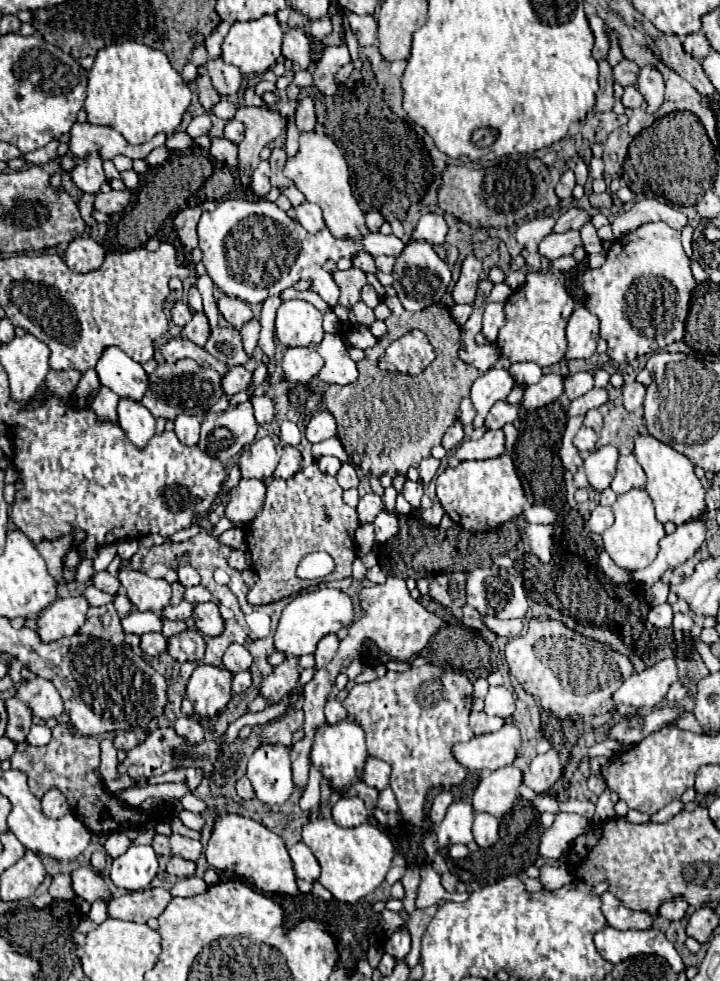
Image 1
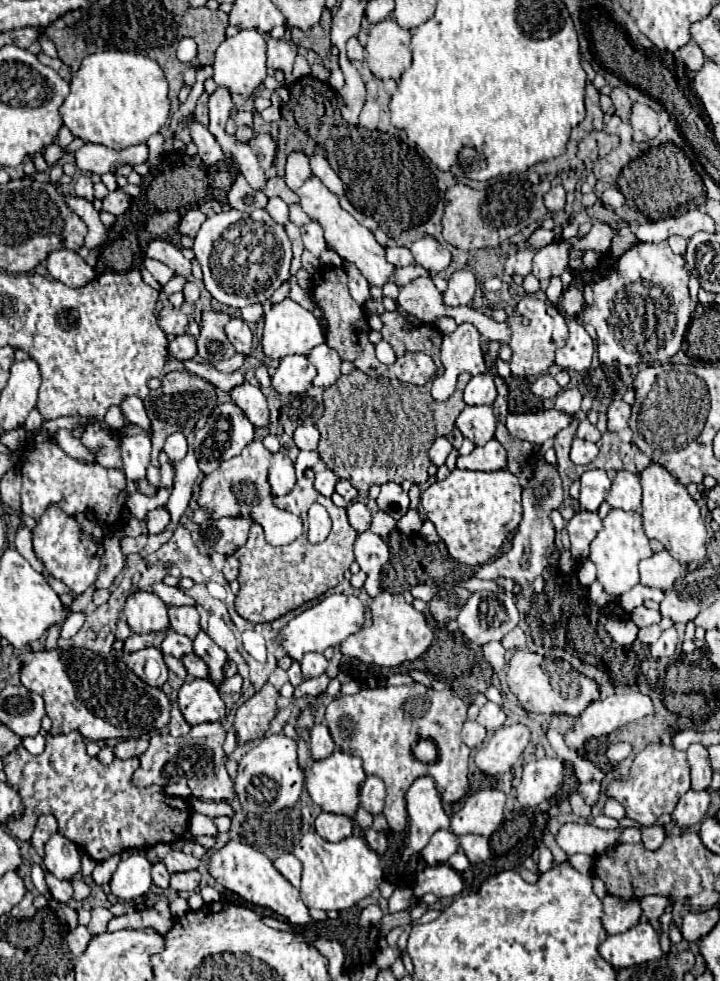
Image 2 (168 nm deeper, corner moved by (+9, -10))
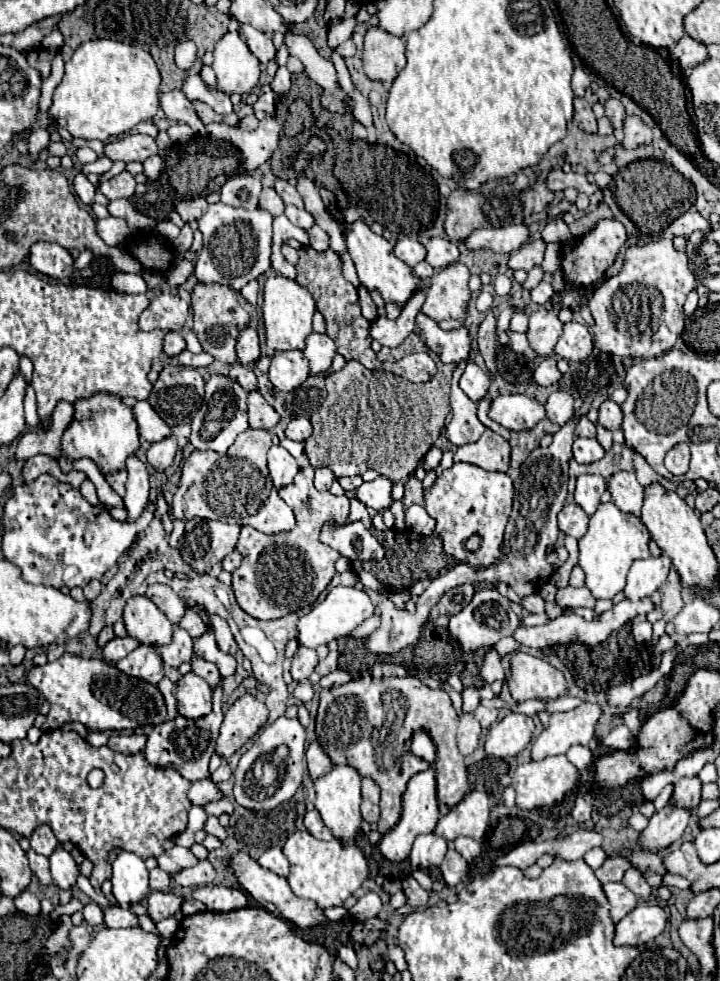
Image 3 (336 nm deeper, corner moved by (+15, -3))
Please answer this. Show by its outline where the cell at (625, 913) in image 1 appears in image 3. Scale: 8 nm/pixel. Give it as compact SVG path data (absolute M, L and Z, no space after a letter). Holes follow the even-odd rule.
M605 883L603 891L611 903L611 919L613 923L619 923L629 911L637 907L637 897L623 885L623 883Z

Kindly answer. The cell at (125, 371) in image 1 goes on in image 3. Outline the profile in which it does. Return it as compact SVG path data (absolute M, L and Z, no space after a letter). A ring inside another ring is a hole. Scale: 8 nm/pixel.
M139 401L133 407L133 415L135 415L137 425L139 425L139 435L143 439L147 439L149 443L161 441L161 439L165 439L171 433L167 423L151 409L151 405L147 401Z

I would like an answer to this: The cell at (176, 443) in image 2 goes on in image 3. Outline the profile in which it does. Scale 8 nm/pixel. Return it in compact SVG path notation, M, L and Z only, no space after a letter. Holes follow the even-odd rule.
M169 435L165 439L161 439L161 443L153 443L147 451L147 463L155 469L155 471L163 471L173 463L173 457L177 453L179 445L177 445L177 437Z

